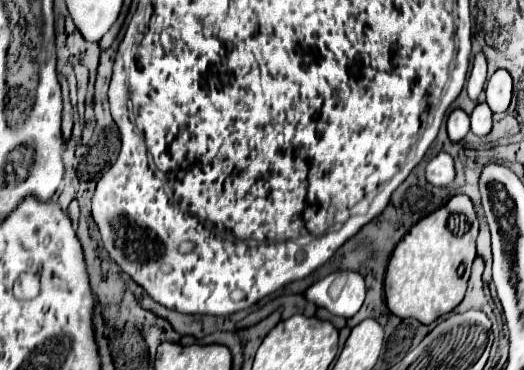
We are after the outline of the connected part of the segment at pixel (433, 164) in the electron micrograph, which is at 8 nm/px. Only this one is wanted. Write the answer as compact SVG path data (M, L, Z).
M438 153L428 165L426 165L426 179L436 187L446 187L454 181L456 169L454 159L448 153Z

